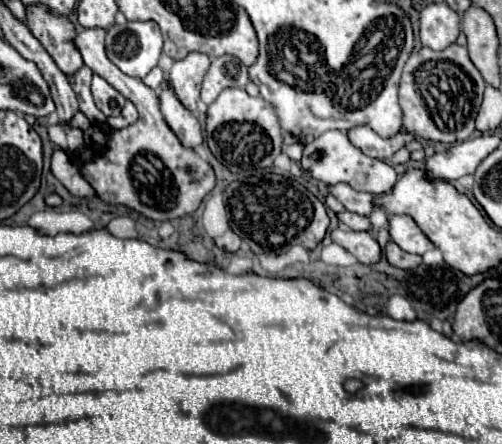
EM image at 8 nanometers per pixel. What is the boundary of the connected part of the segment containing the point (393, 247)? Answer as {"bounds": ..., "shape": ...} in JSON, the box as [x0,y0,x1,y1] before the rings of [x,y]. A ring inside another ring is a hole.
{"bounds":[386,241,422,269],"shape":[[[388,241],[388,245],[386,245],[386,259],[390,265],[400,267],[400,269],[414,269],[422,263],[420,255],[412,255],[412,253],[402,251],[394,241]]]}

